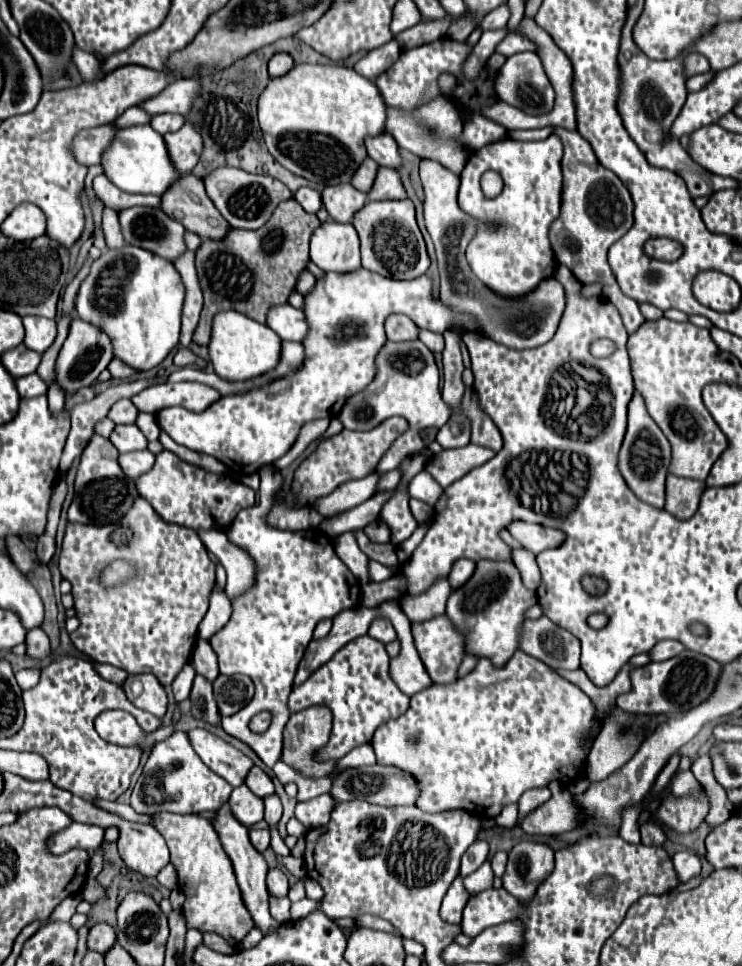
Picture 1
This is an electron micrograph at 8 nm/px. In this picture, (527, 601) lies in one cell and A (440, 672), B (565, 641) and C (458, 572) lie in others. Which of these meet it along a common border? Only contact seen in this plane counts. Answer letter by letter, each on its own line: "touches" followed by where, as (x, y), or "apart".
A: touches (459, 630)
B: touches (521, 634)
C: touches (468, 578)

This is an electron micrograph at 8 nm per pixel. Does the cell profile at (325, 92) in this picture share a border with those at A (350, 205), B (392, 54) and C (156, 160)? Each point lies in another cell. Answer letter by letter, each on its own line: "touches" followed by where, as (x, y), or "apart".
A: touches (338, 184)
B: touches (361, 74)
C: apart

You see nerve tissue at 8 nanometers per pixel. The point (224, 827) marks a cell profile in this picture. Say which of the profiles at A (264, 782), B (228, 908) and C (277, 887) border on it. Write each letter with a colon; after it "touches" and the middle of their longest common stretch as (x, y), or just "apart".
A: apart
B: touches (234, 873)
C: touches (266, 884)

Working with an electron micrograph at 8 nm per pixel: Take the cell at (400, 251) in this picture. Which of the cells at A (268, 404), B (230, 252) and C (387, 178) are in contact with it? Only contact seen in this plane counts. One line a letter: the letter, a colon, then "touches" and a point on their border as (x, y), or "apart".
A: touches (389, 277)
B: apart
C: touches (388, 199)

